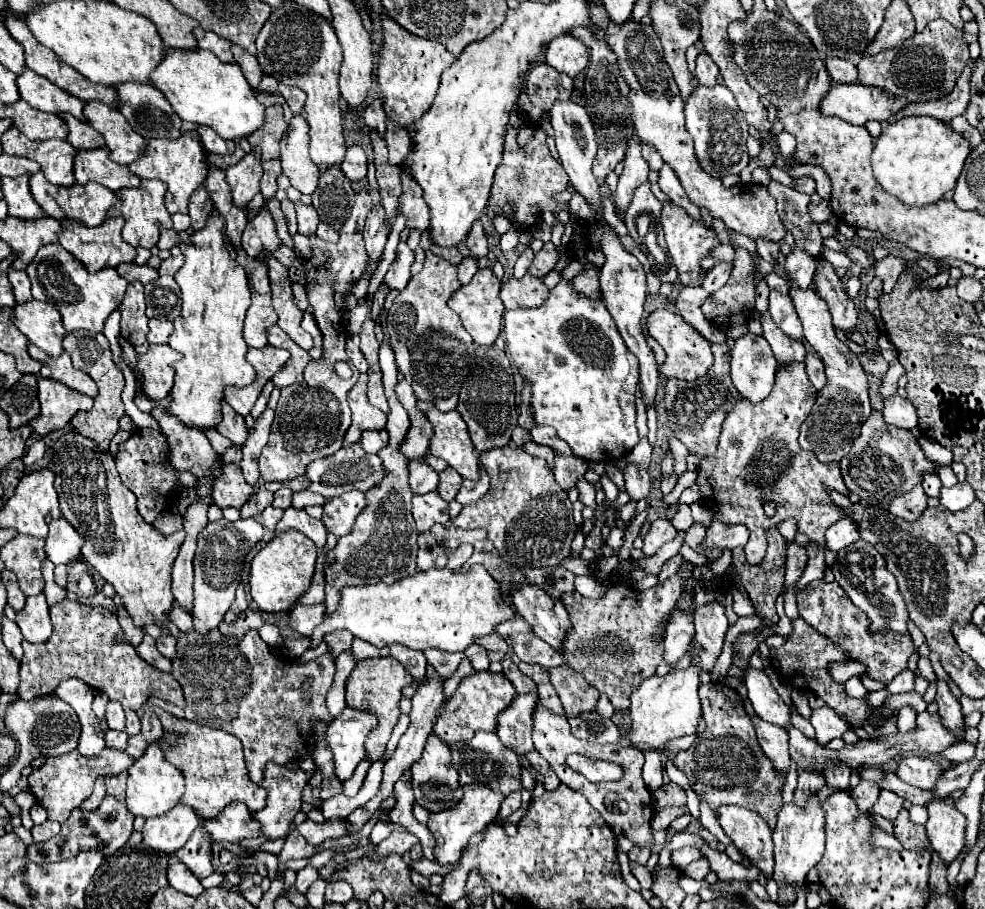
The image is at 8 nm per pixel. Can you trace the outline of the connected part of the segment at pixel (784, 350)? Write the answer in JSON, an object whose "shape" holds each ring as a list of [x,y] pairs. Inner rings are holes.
{"shape":[[[762,313],[760,315],[762,321],[762,329],[764,329],[764,339],[770,343],[774,355],[778,361],[782,363],[790,363],[790,361],[804,361],[806,357],[806,349],[804,343],[800,341],[790,341],[786,337],[786,333],[782,333],[776,325],[774,319],[770,319],[770,313]]]}

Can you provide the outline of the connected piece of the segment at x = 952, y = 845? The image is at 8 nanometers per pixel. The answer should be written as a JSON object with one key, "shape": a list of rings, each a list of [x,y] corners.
{"shape":[[[944,797],[942,801],[928,803],[928,821],[926,833],[932,843],[932,849],[948,865],[960,853],[964,845],[964,827],[966,817],[956,809],[956,801]]]}

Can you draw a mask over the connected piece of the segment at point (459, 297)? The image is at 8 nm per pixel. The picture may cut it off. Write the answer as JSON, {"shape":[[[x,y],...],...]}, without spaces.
{"shape":[[[480,267],[476,271],[476,275],[472,277],[472,281],[468,285],[462,285],[458,291],[454,291],[454,297],[450,297],[448,305],[452,311],[456,311],[464,323],[464,329],[472,335],[476,345],[492,345],[500,333],[500,325],[502,325],[502,313],[504,313],[504,305],[498,297],[500,293],[500,279],[492,273],[490,267]]]}

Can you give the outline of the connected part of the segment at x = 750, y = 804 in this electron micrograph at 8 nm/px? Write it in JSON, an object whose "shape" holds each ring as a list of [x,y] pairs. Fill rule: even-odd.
{"shape":[[[726,683],[700,685],[698,693],[706,729],[696,735],[690,749],[676,755],[674,765],[684,771],[692,789],[706,799],[710,809],[716,811],[720,805],[740,805],[756,811],[770,825],[770,829],[774,829],[776,813],[782,807],[784,777],[778,777],[770,759],[764,757],[740,695]]]}

